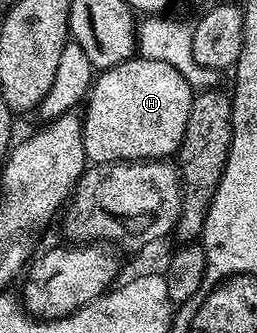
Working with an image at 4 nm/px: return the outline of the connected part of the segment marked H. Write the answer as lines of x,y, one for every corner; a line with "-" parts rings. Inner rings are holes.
133,57
118,65
108,67
95,76
87,94
86,106
82,111
84,120
84,153
92,163
115,163
117,161
139,161
142,159
167,160
180,150
186,121
190,121
190,105
194,88
166,61
150,61

